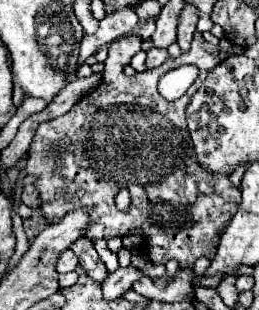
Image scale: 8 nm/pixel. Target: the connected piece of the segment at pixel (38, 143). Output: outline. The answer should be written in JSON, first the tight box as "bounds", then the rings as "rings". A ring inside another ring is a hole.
{"bounds":[23,32,241,272],"rings":[[[195,32],[189,52],[181,54],[179,58],[165,60],[159,68],[151,68],[135,76],[125,76],[123,68],[131,62],[131,58],[139,50],[141,50],[141,38],[135,34],[123,36],[109,46],[109,58],[105,60],[105,70],[103,70],[103,84],[99,84],[89,96],[79,100],[67,114],[39,124],[33,136],[33,142],[29,146],[27,164],[23,170],[25,174],[39,178],[39,182],[35,182],[35,188],[41,194],[41,212],[45,214],[47,220],[57,222],[69,210],[87,206],[89,208],[89,228],[87,228],[89,240],[99,240],[99,238],[111,240],[115,236],[123,238],[139,230],[143,242],[147,242],[147,258],[153,264],[165,264],[173,258],[179,262],[181,268],[193,272],[193,264],[197,258],[205,256],[213,260],[219,244],[221,228],[231,218],[231,212],[239,208],[239,200],[241,200],[241,192],[231,184],[229,176],[215,176],[213,172],[207,172],[207,168],[199,164],[195,150],[191,148],[191,138],[185,124],[185,108],[191,102],[191,96],[201,88],[207,74],[221,62],[223,56],[217,54],[217,46],[203,40],[201,32]],[[183,64],[199,66],[199,76],[179,100],[169,102],[163,96],[159,96],[157,82],[165,72],[179,68]],[[61,136],[67,136],[67,138],[63,144],[63,170],[57,174],[53,170],[55,150],[51,146]],[[121,188],[127,188],[131,194],[129,212],[121,212],[115,206],[115,196]]]}

